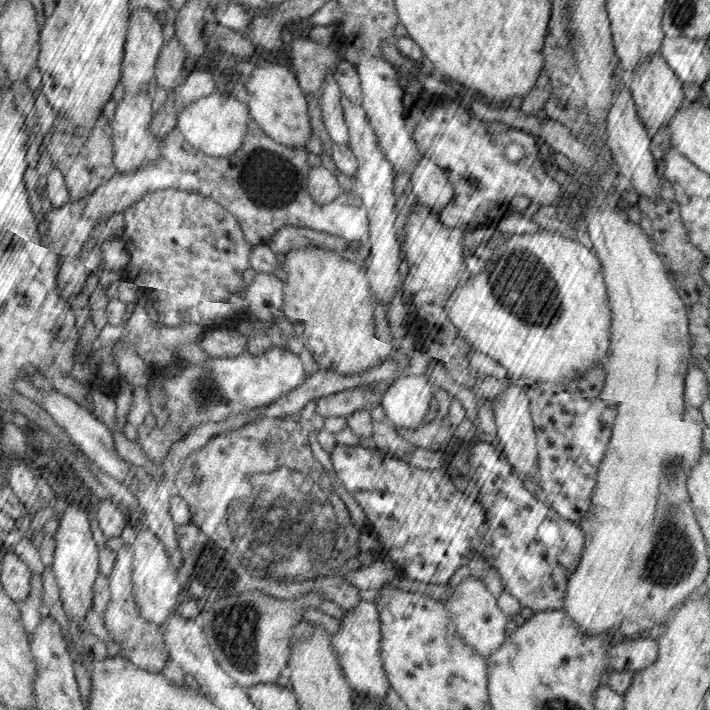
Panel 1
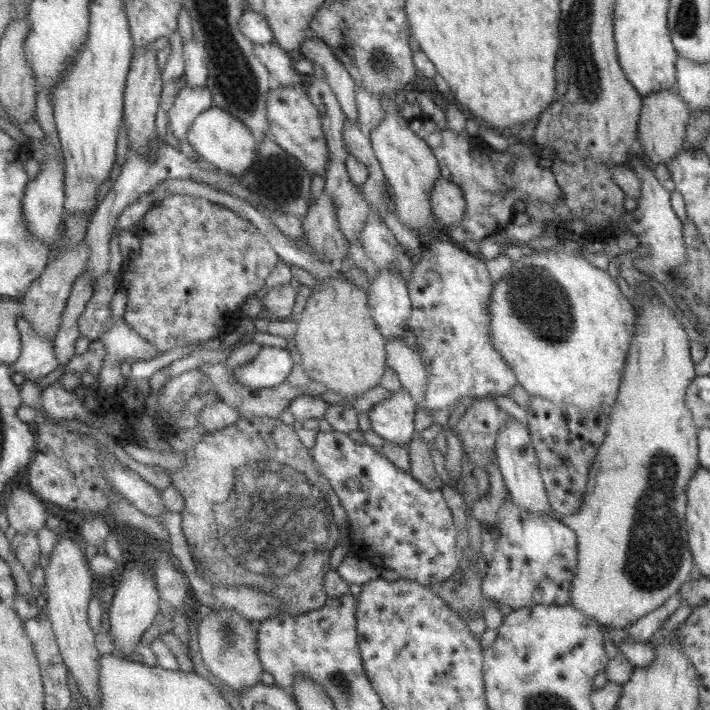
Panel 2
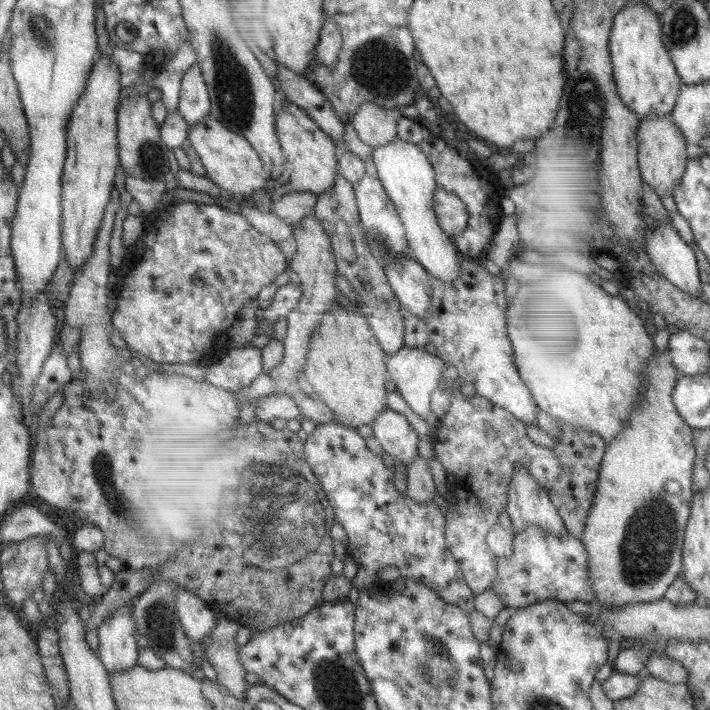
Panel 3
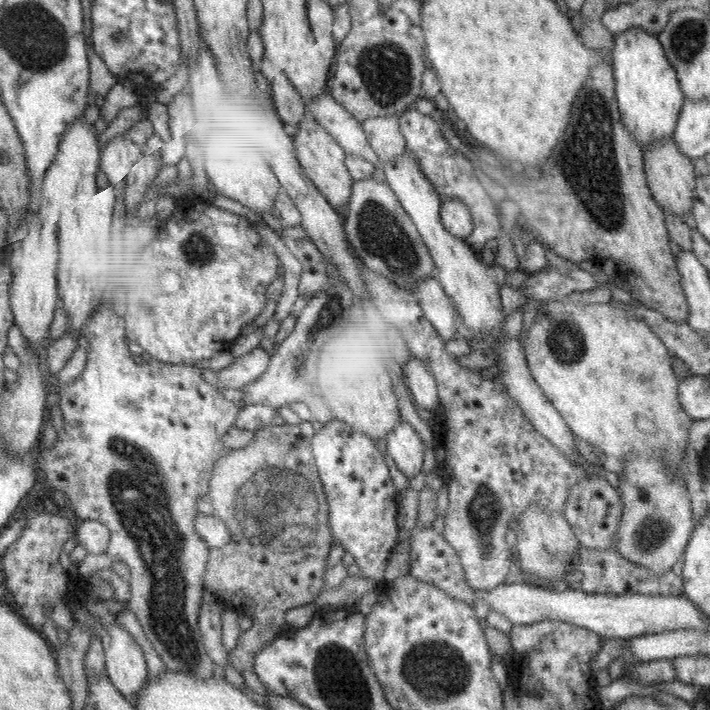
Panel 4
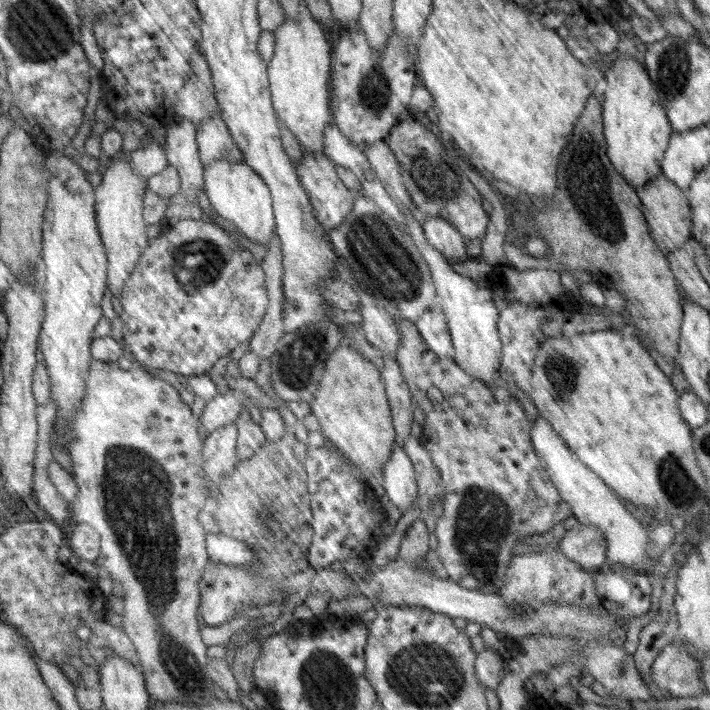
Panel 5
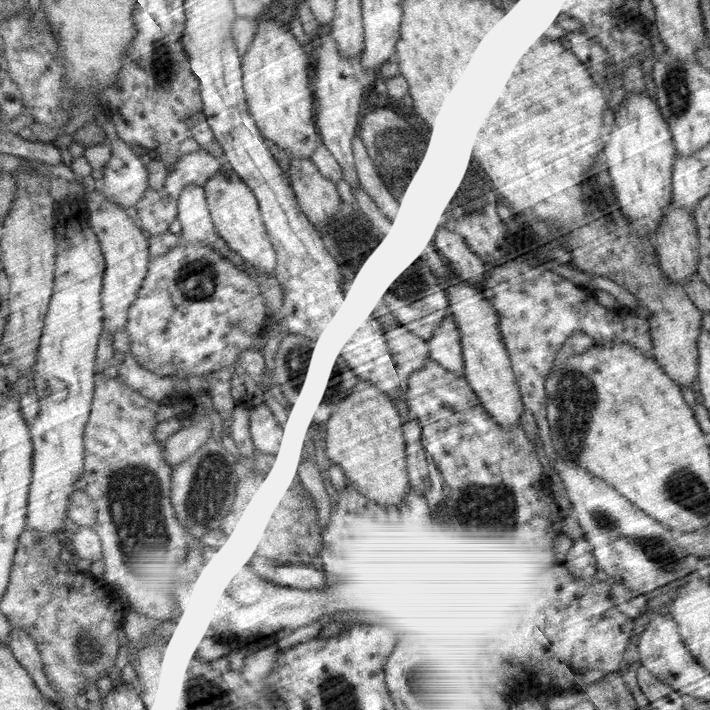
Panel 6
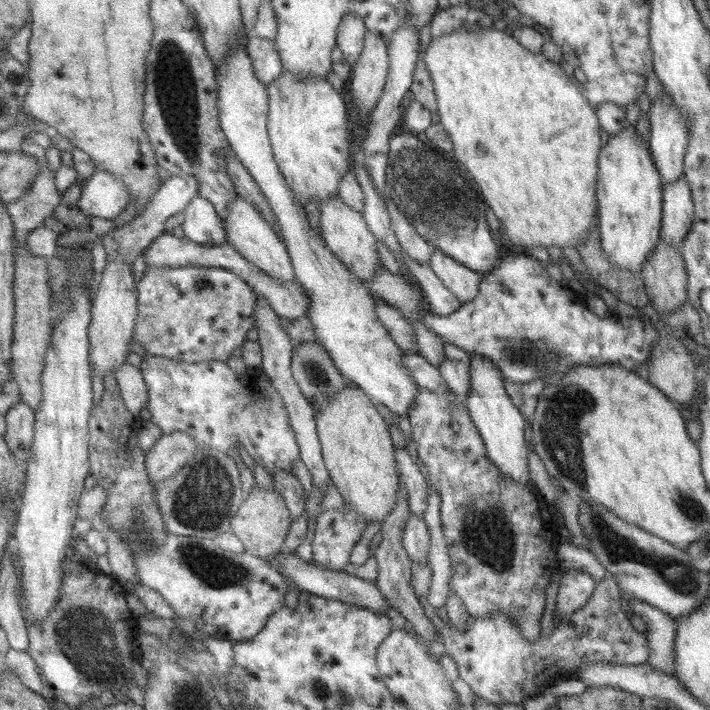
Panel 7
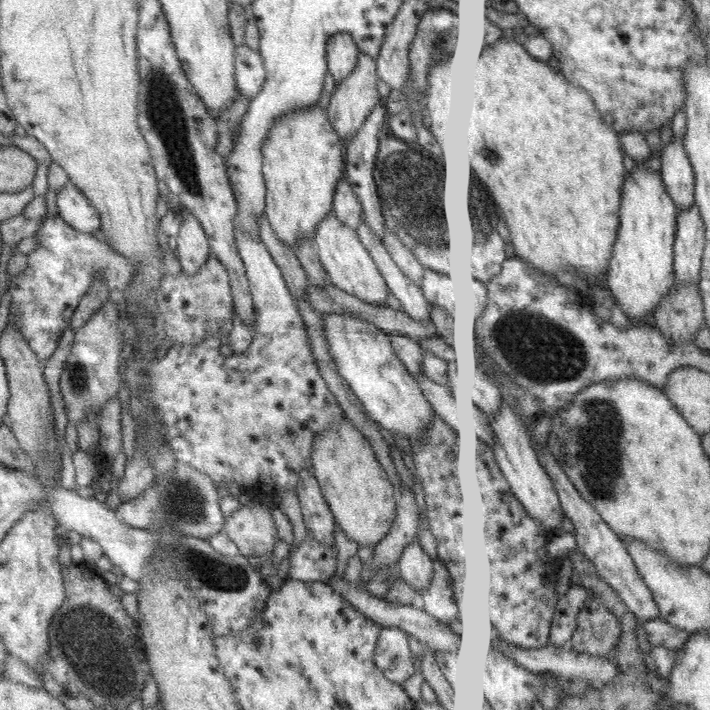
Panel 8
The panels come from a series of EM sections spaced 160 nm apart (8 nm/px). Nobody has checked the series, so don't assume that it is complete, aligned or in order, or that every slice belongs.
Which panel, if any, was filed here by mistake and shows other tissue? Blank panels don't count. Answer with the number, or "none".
none

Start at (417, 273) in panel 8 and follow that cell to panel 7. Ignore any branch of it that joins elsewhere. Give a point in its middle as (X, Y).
(411, 244)

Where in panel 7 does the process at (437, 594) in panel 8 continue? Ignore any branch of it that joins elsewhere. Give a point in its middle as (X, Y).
(439, 561)

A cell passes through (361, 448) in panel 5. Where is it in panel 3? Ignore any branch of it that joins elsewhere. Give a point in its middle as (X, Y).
(345, 365)

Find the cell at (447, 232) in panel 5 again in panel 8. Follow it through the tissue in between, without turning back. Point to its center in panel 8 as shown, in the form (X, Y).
(442, 292)

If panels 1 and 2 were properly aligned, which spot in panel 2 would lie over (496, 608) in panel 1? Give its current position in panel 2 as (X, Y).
(486, 605)

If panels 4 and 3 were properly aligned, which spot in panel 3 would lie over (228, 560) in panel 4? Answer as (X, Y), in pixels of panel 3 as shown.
(221, 566)

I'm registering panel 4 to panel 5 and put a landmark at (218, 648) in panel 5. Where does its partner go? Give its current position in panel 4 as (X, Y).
(225, 642)

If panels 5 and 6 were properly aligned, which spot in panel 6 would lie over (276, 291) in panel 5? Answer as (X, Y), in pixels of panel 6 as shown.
(271, 294)

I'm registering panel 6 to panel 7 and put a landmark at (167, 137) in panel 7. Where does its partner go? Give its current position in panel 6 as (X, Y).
(161, 139)

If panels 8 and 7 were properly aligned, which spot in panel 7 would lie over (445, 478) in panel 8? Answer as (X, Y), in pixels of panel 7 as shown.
(453, 478)

